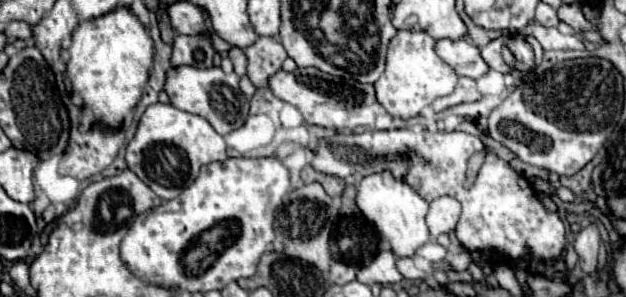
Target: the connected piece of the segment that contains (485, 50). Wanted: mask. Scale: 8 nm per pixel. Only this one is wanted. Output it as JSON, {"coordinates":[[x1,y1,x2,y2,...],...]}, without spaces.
{"coordinates":[[502,37,490,41,488,45,482,47,482,59,484,59,492,69,496,69,496,71,500,71,500,73,512,73,512,69,504,63,504,59,502,59,502,55,500,55,500,49,502,49]]}

